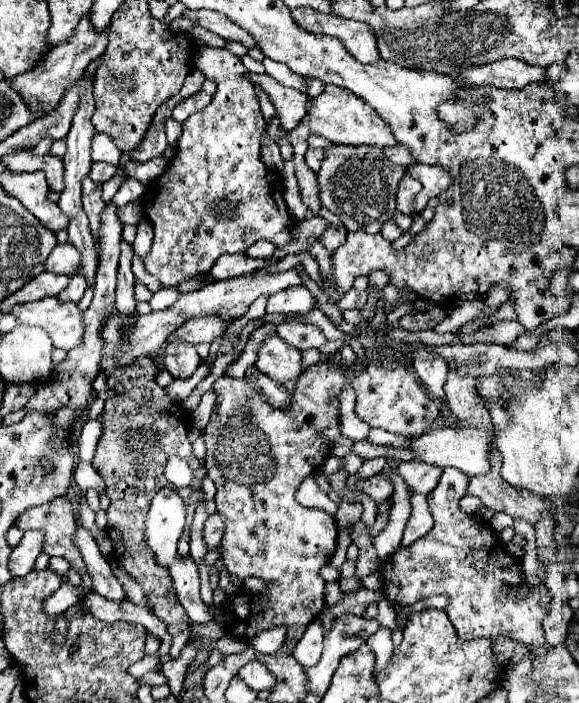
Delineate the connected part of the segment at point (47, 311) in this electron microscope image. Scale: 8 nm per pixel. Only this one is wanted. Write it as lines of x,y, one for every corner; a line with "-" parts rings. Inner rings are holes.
47,296
45,300
17,304
11,312
17,316
19,324
41,326
47,330
55,348
71,350
81,344
85,326
79,304
61,302
55,296

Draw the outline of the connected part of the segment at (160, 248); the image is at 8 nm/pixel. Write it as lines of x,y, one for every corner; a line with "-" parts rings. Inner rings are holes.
201,48
195,66
209,80
217,82
217,92
209,106
205,106
201,112
191,114
183,122
183,134
177,142
175,158
171,160
165,174
159,180
151,182
141,196
143,210
151,220
155,232
151,250
143,258
143,264
145,270
163,286
175,286
183,280
203,276
211,270
221,254
245,252
257,240
271,240
279,248
297,240
297,222
291,218
283,200
279,174
261,162
261,134
265,132
267,124
259,110
259,100
255,96
253,84
243,78
245,66
227,48

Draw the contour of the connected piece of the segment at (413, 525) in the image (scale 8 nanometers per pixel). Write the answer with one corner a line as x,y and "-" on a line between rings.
413,492
411,506
413,506
413,512
411,512
411,518
409,518
407,526
405,526
405,532
403,532
403,538
401,538
399,548
407,548
409,544
413,544
421,536
425,536
434,525
425,494

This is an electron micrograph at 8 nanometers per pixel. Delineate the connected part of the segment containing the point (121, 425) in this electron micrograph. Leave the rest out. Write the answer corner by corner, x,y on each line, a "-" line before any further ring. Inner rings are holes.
113,314
105,320
105,326
101,328
103,338
103,358
101,366
105,372
111,372
107,376
107,390
115,392
115,386
123,386
123,392
115,392
111,400
105,400
105,408
99,416
103,424
103,436
99,438
97,452
93,458
93,468
103,476
107,484
107,496
111,498
111,506
107,510
107,532
113,542
113,554
119,564
125,566
125,570
143,586
145,598
149,600
153,612
169,624
169,632
173,636
171,646
171,658
179,658
185,644
193,638
191,634
191,620
185,616
185,610
181,608
177,594
173,592
173,580
169,580
169,570
165,566
159,566
155,562
155,556
145,540
145,518
151,504
151,498
157,494
157,490
169,486
163,468
169,460
169,456
185,458
187,462
193,460
191,442
187,440
187,432
191,426
189,412
173,400
165,388
157,384
157,372
153,358
141,356
131,366
123,366
123,376
117,376
115,370
119,368
115,364
115,352
129,348
129,342
125,340
125,318
131,318
135,314

